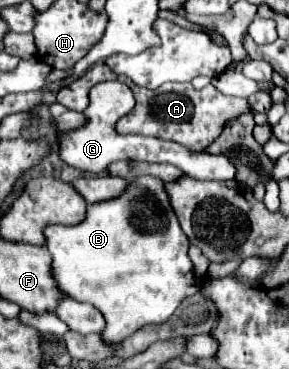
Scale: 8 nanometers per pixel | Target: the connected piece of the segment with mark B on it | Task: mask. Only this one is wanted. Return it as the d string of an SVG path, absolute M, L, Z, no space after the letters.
M130 177L126 193L120 193L118 197L114 197L114 201L98 201L94 205L88 205L86 217L78 225L48 225L44 237L44 247L52 257L50 271L58 289L62 289L64 295L76 301L94 305L102 313L102 317L106 317L106 329L102 329L100 335L106 345L122 345L126 337L130 337L144 325L150 325L152 321L166 323L176 307L200 289L200 279L194 275L192 261L188 257L190 241L182 233L164 183L158 181L158 177Z

